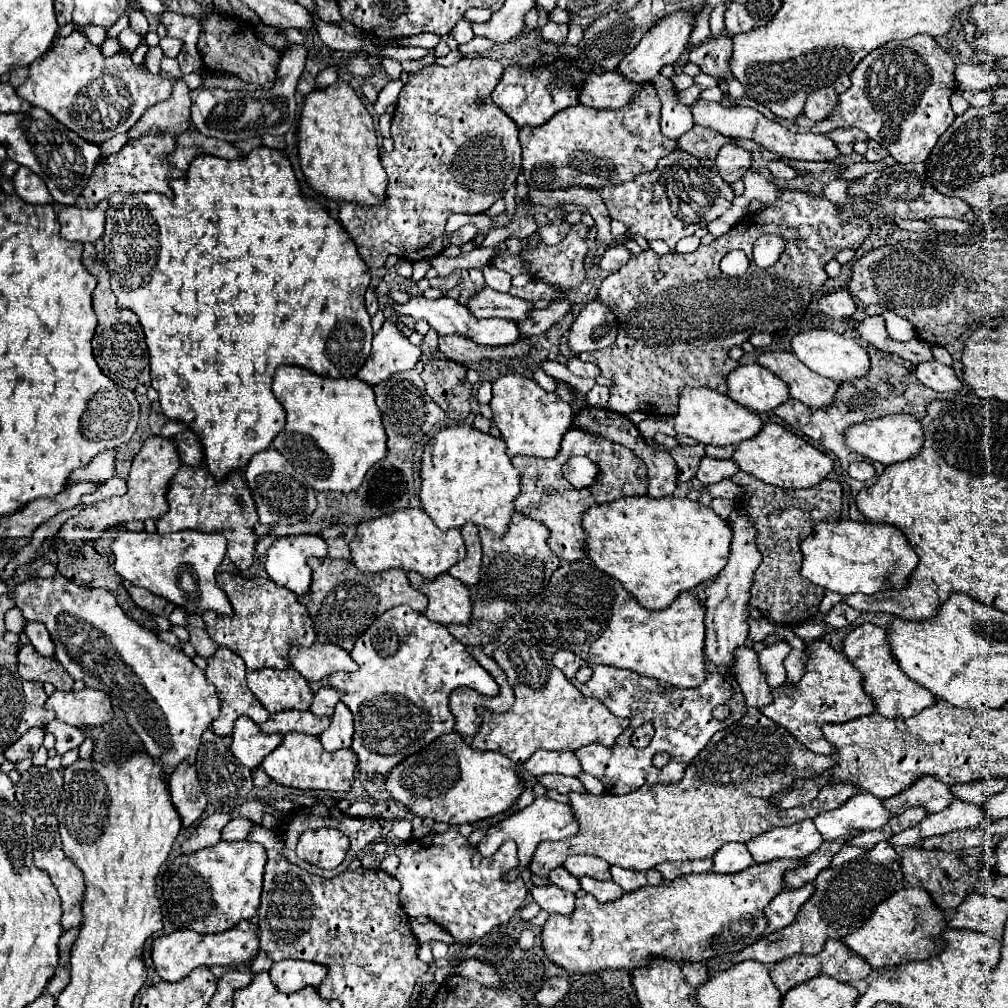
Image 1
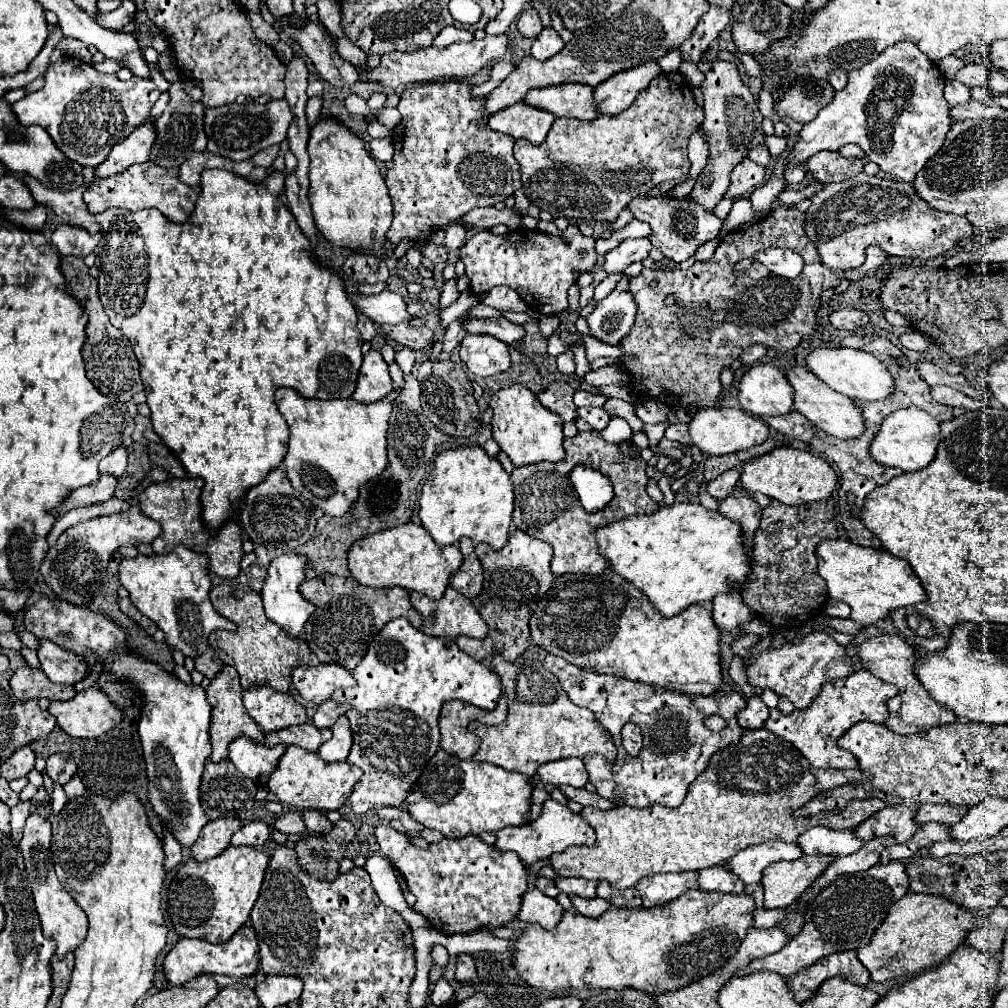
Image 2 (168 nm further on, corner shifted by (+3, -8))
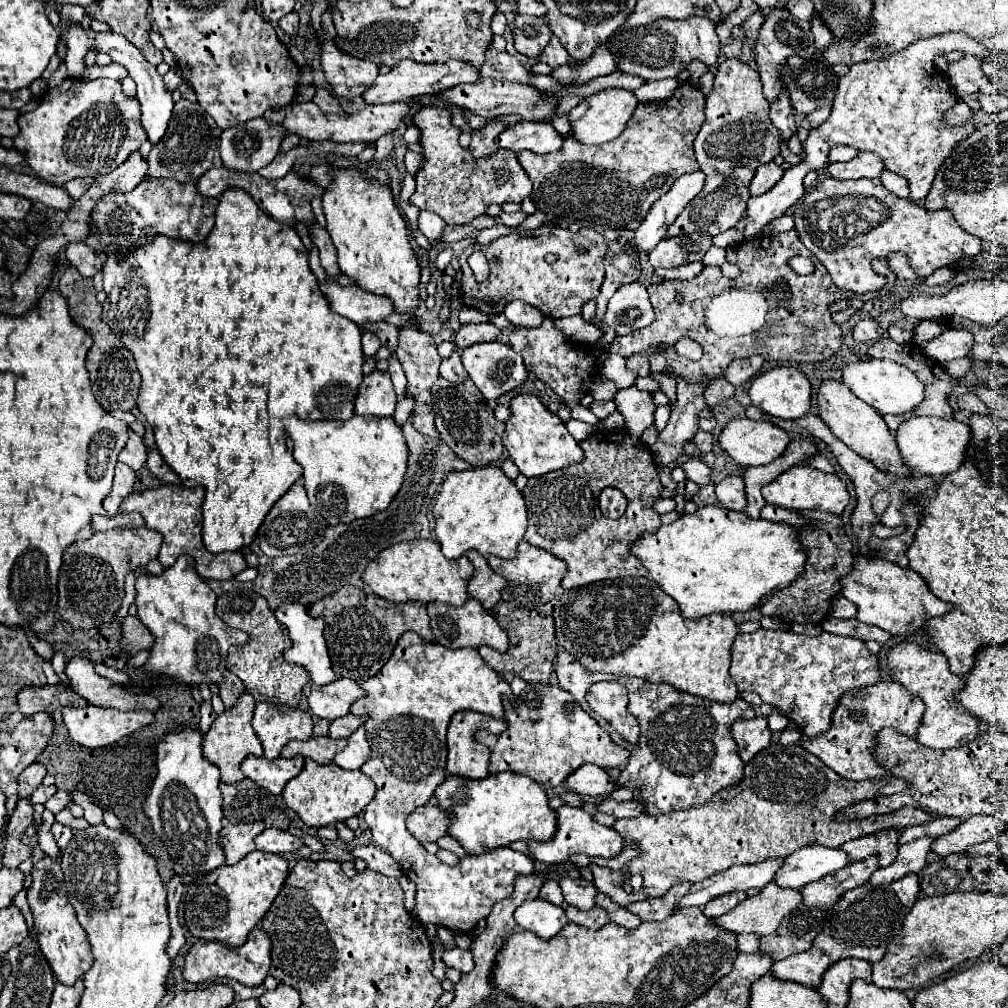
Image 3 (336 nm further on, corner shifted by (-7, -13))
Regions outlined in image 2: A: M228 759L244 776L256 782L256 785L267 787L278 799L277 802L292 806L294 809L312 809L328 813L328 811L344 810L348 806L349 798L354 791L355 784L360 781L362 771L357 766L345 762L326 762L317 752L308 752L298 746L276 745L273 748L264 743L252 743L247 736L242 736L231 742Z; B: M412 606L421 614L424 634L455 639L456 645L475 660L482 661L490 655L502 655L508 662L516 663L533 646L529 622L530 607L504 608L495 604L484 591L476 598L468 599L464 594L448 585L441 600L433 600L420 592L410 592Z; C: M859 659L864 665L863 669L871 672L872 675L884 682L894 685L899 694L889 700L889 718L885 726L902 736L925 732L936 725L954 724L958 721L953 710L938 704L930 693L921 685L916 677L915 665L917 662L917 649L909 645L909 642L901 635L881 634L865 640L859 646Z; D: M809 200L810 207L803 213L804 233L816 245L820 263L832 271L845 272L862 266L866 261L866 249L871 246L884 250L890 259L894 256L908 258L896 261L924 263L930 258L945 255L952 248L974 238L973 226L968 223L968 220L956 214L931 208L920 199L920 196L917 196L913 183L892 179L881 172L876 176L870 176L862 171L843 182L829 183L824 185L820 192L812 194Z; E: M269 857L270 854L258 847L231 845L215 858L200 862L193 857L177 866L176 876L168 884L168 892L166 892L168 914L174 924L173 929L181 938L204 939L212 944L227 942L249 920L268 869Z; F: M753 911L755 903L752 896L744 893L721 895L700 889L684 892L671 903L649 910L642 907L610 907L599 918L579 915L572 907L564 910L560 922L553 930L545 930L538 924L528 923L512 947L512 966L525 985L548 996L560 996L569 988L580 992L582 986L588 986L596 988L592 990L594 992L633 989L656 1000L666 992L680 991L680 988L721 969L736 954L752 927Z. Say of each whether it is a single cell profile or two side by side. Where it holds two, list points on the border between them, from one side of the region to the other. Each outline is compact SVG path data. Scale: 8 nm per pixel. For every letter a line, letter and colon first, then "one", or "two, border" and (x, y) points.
A: two, border (287, 746), (279, 758), (275, 769), (268, 776), (266, 786)
B: two, border (471, 599), (473, 606), (485, 621), (487, 633), (482, 639), (463, 634), (454, 638)
C: one
D: one
E: one
F: one

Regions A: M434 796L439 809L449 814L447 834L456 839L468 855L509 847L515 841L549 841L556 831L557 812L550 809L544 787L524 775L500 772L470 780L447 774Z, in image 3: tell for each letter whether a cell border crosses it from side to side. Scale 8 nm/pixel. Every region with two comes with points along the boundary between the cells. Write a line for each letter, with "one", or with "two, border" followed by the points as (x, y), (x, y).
A: one

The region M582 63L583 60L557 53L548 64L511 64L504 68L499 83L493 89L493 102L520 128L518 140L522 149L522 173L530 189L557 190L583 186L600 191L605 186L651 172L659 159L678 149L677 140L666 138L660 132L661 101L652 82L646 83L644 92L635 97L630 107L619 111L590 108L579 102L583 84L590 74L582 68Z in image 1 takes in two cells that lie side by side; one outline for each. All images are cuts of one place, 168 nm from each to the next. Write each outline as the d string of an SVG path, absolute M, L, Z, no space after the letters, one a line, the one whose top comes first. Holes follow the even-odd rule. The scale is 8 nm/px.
M557 53L554 60L548 64L511 64L504 68L499 83L493 89L493 102L517 124L518 128L541 126L557 112L580 104L580 92L590 74L590 71L582 68L582 63L583 60Z
M652 82L646 83L644 92L635 97L630 107L619 111L590 108L583 104L557 112L541 126L523 126L518 140L522 149L522 173L530 189L557 190L572 186L591 187L597 190L638 174L651 172L659 159L678 149L678 141L666 138L660 132L661 101Z

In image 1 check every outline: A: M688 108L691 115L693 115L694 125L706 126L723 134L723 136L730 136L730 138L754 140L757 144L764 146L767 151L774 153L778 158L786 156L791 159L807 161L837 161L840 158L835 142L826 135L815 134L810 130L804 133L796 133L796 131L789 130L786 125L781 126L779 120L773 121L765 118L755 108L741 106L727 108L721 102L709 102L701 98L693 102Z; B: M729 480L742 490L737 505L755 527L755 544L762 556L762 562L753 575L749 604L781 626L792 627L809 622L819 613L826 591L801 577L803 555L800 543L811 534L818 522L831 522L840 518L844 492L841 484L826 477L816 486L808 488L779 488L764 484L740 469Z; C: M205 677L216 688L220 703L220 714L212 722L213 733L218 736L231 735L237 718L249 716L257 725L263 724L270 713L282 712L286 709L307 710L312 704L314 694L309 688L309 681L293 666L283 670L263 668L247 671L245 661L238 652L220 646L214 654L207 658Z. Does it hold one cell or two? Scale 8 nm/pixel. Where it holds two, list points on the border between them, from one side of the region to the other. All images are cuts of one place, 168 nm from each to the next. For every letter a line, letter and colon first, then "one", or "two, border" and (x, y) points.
A: one
B: one
C: two, border (247, 671), (245, 673), (245, 681), (248, 688), (270, 712)

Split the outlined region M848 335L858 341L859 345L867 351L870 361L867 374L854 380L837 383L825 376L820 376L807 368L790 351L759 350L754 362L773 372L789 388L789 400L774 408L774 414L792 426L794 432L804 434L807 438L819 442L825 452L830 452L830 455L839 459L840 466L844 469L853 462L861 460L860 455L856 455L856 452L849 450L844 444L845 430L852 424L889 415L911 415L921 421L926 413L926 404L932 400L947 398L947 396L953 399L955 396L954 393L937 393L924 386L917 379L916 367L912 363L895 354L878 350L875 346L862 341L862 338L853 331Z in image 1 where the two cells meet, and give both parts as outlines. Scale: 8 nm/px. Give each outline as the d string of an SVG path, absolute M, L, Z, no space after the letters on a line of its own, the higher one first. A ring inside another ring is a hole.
M853 331L849 332L848 335L858 341L859 345L867 351L870 365L868 365L865 376L838 383L837 392L829 407L810 408L810 406L794 401L790 397L789 400L774 408L774 414L780 420L792 426L794 432L804 434L807 438L819 442L825 452L830 452L830 455L834 455L839 459L840 466L844 469L853 462L861 460L860 455L856 455L856 452L849 450L844 444L845 430L852 424L889 415L911 415L921 421L926 413L926 404L932 402L932 400L947 398L947 396L953 399L955 396L954 393L937 393L935 390L924 386L917 379L916 367L912 363L895 354L878 350L875 346L862 341L862 338Z
M759 350L754 363L781 378L787 384L789 395L794 401L802 402L810 408L825 408L832 404L838 383L813 372L790 351Z

